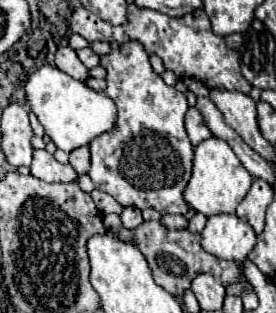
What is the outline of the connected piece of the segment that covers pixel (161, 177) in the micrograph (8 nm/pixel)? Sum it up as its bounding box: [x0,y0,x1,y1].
[89,41,193,213]

